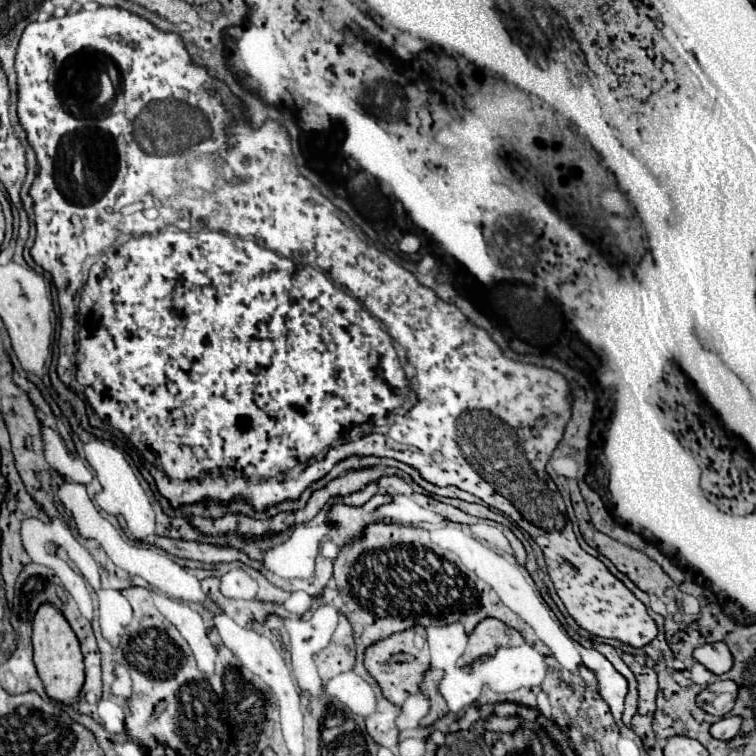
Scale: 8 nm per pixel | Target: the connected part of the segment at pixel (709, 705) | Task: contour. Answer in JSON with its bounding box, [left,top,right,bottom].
[697,680,737,716]

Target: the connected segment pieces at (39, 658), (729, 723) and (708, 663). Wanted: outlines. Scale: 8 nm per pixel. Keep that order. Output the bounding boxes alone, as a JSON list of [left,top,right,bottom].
[[33,602,85,704],[711,716,741,740],[693,642,733,674]]

